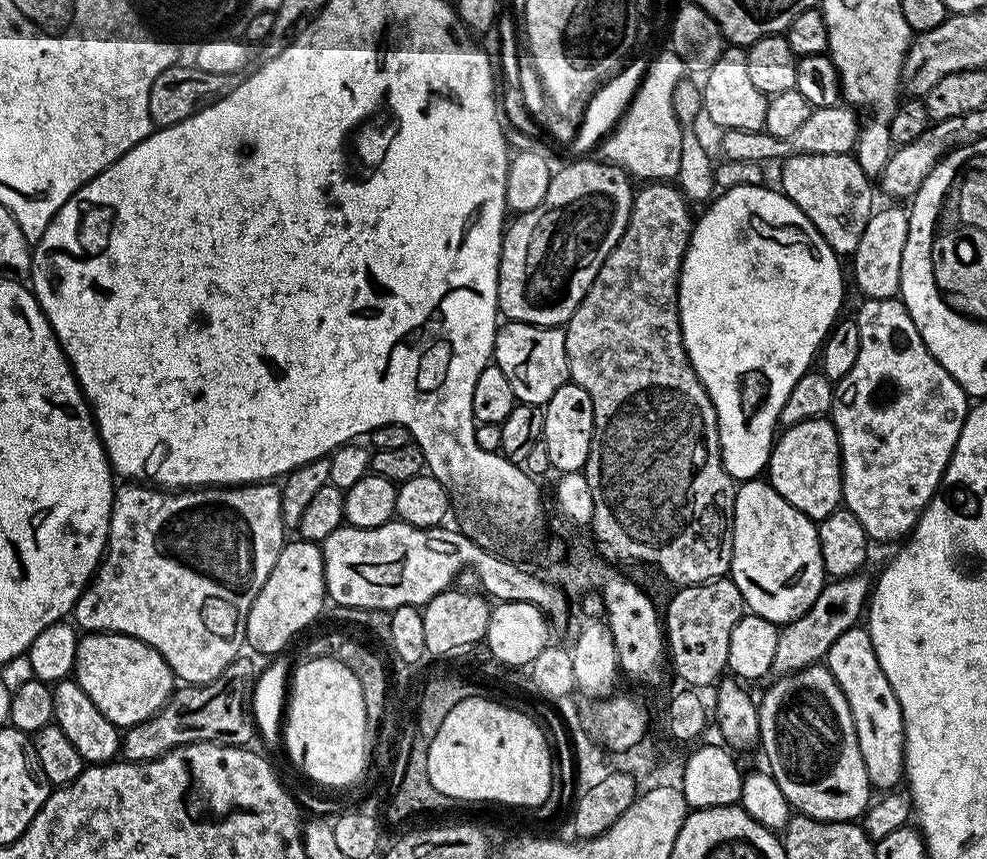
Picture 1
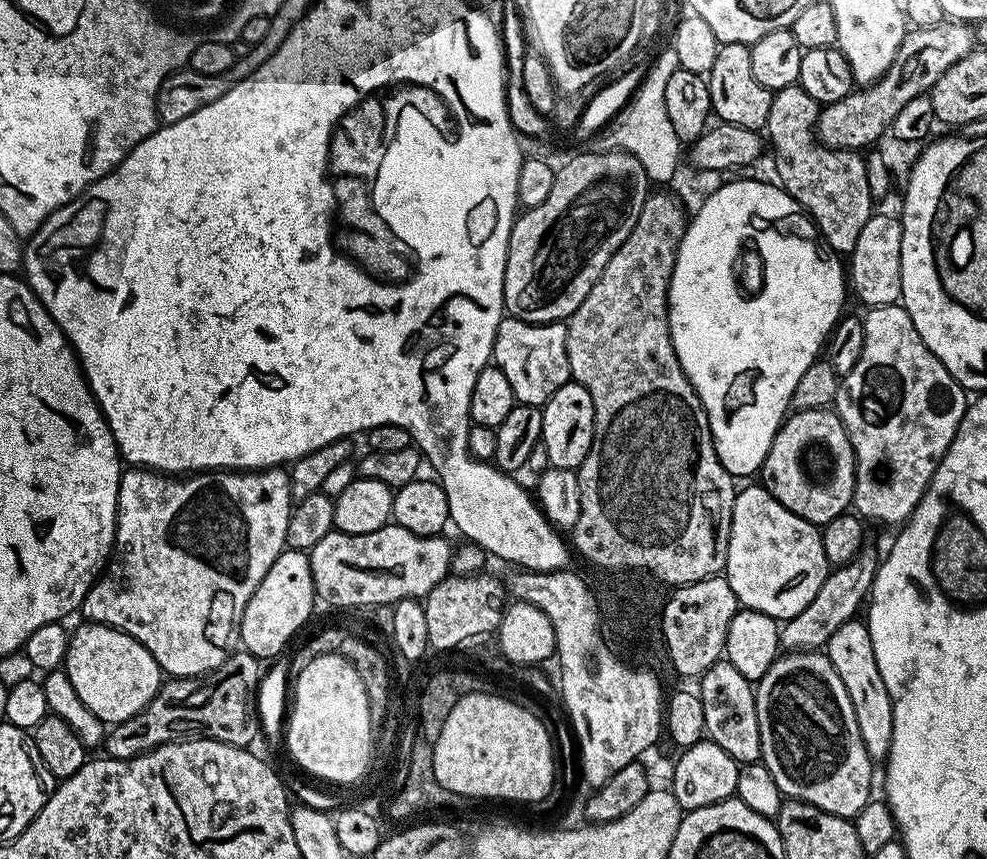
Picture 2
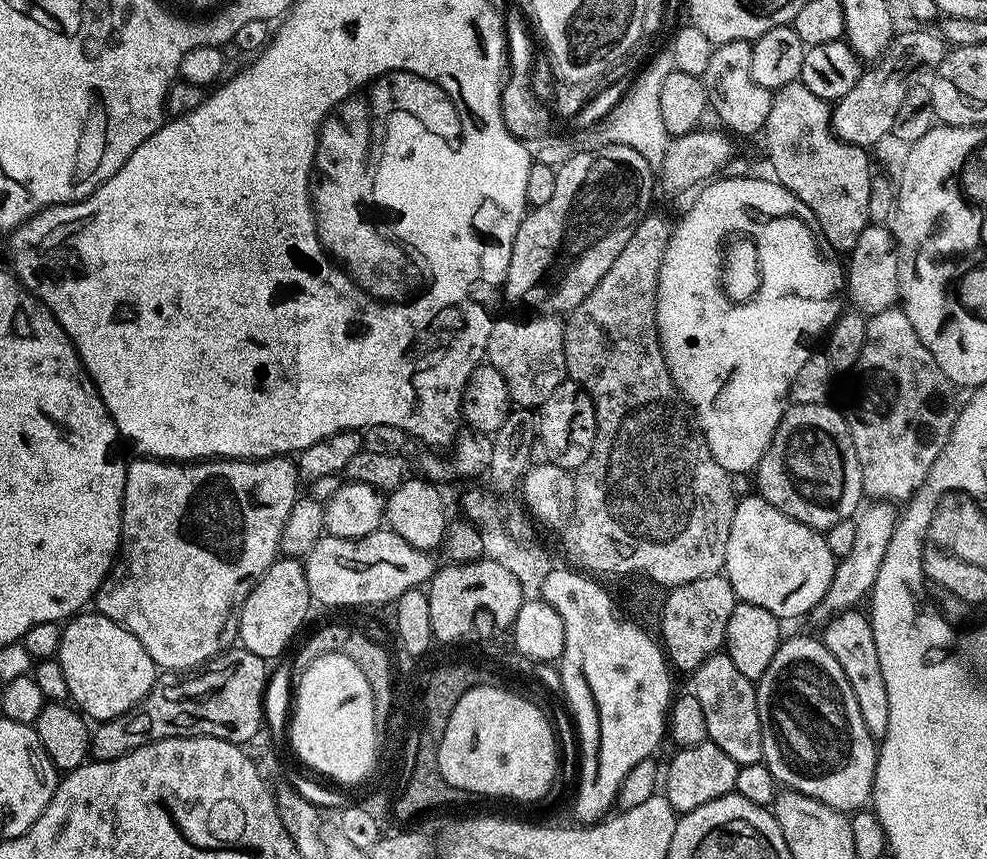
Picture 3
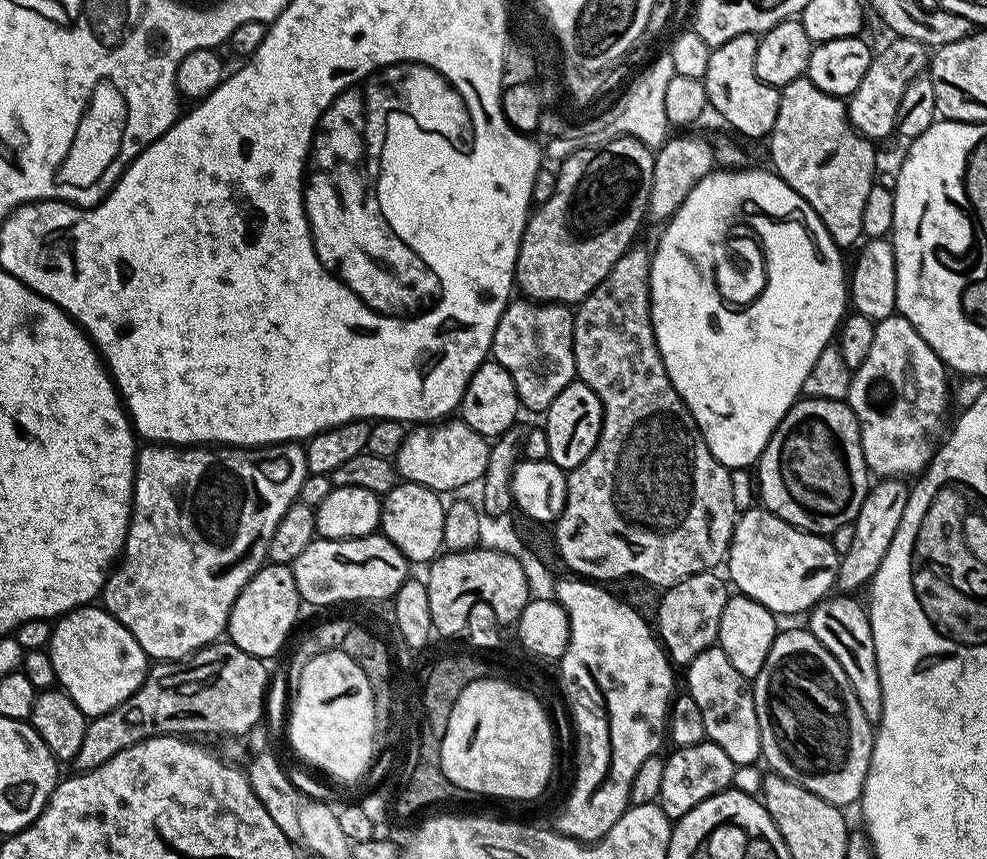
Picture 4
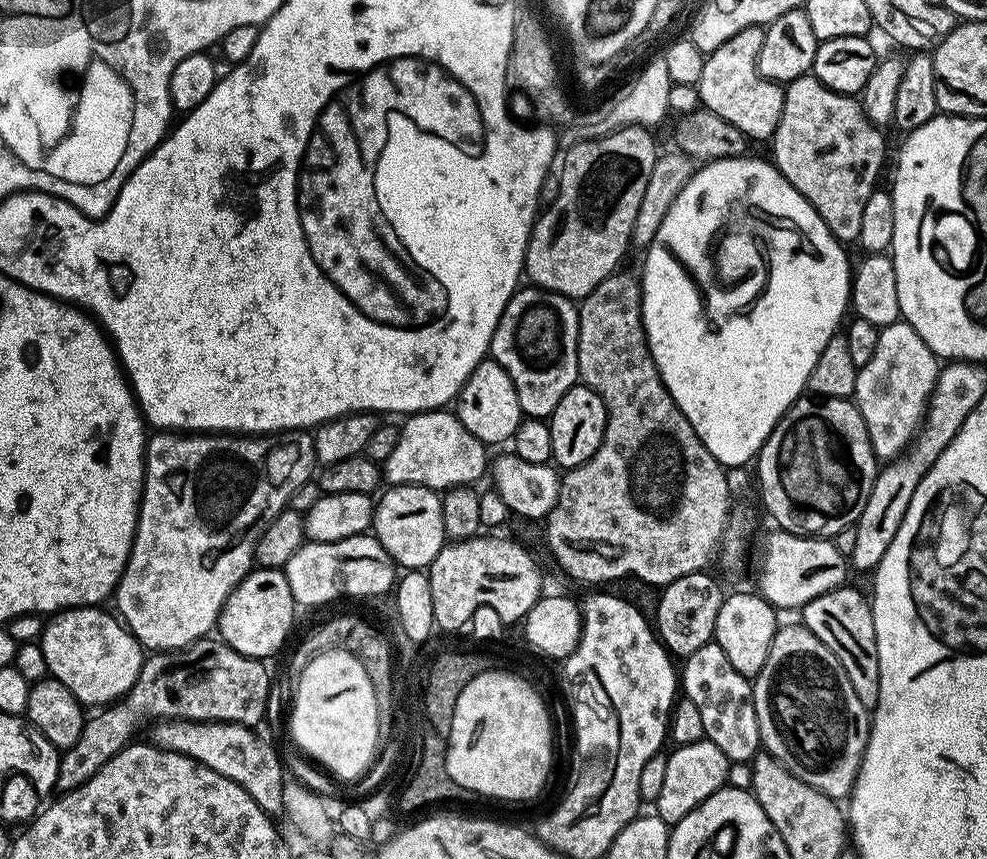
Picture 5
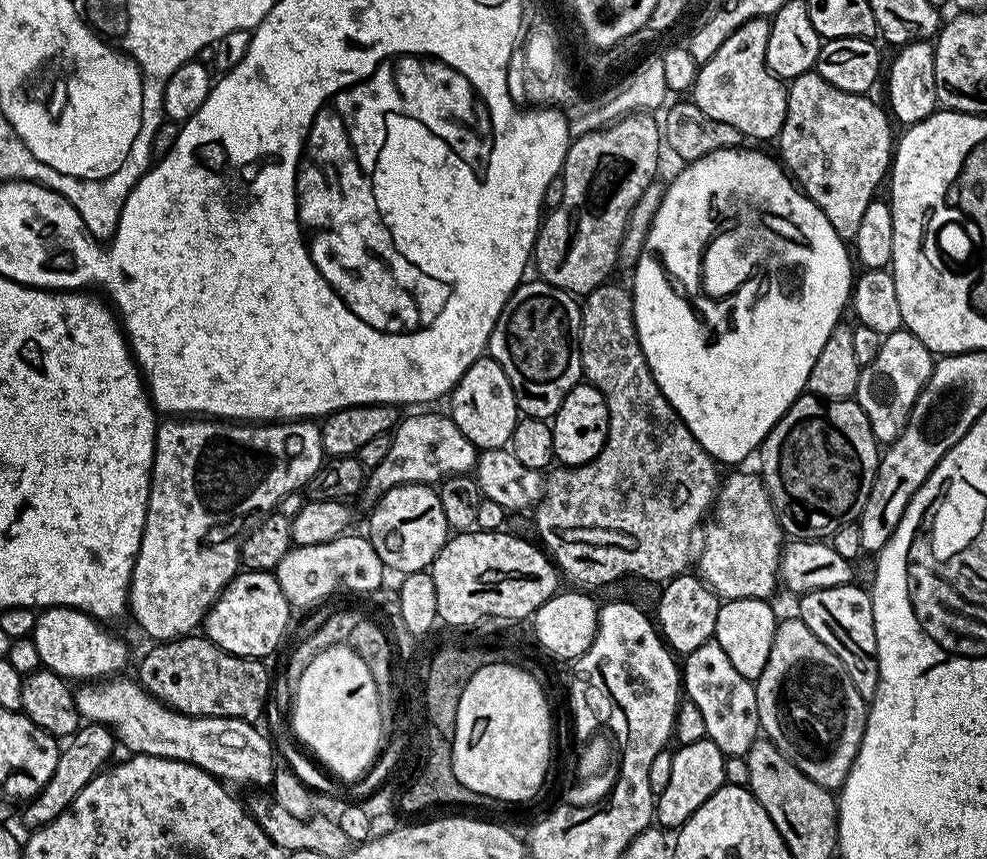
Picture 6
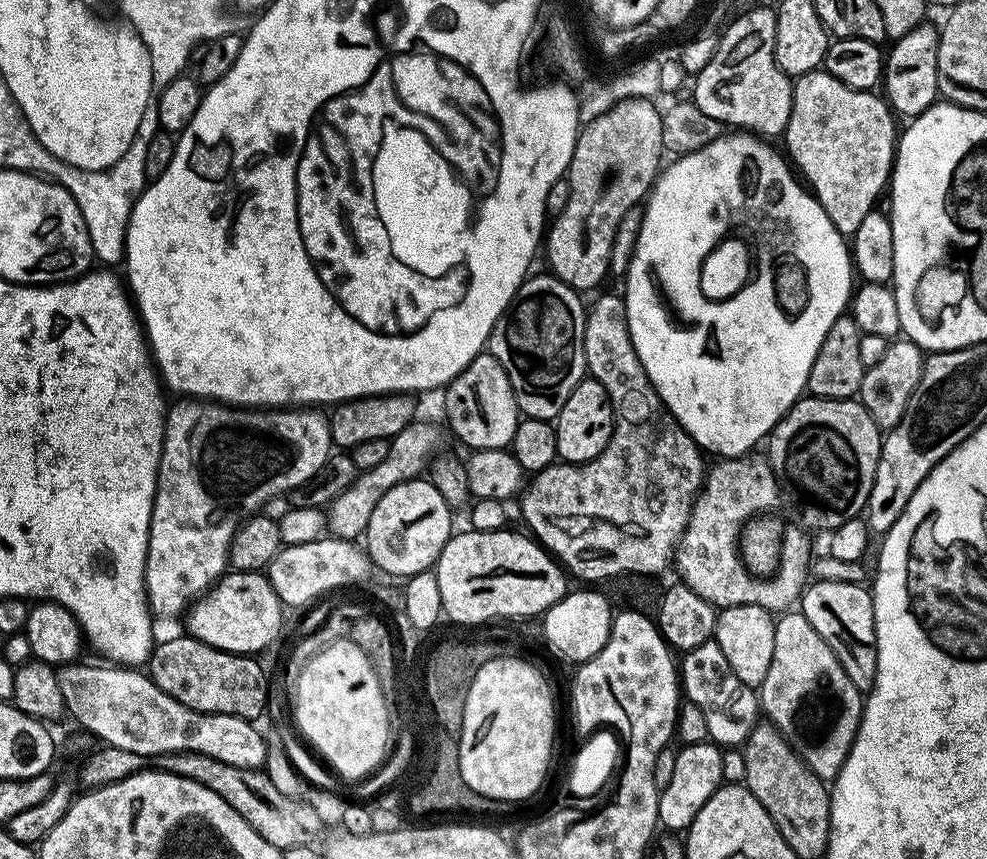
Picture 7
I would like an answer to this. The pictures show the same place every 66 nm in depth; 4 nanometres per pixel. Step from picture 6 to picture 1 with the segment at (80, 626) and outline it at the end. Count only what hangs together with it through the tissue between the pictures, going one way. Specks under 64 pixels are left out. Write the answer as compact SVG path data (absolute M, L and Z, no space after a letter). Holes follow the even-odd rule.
M90 632L81 635L74 679L82 686L82 690L86 690L90 702L94 702L94 706L98 706L98 710L102 710L102 714L106 714L106 718L110 718L110 722L121 730L133 728L138 722L155 716L164 707L176 686L175 676L158 650L132 636L123 636L121 632Z

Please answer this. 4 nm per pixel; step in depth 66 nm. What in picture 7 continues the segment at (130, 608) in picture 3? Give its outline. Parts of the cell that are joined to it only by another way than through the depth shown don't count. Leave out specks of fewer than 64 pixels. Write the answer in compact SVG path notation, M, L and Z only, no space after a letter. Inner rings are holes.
M184 398L167 409L164 418L164 445L158 466L156 479L156 497L150 518L150 534L148 535L148 553L146 554L146 570L144 571L144 589L148 595L148 610L153 617L172 620L175 616L183 617L193 603L200 599L228 568L228 551L233 538L240 531L240 525L249 516L255 516L263 509L264 504L275 496L282 496L306 483L328 461L333 451L332 435L328 425L328 416L323 411L313 410L308 406L288 406L283 410L245 410L239 406L218 404L199 398Z

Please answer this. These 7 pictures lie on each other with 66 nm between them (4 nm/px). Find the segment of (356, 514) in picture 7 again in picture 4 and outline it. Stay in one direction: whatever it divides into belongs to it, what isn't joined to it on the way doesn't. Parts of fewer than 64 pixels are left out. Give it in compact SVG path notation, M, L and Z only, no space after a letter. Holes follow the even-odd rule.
M448 418L443 422L424 422L413 427L402 442L402 450L398 450L394 463L401 481L445 494L456 492L467 484L479 485L486 474L491 453L489 437L478 434L478 430L471 428L463 418Z

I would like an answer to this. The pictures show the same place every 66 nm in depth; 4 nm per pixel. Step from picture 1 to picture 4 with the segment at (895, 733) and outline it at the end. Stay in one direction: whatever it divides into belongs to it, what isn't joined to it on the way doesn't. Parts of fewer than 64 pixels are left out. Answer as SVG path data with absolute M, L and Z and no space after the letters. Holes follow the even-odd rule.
M832 594L821 600L811 609L806 621L807 627L838 658L838 666L846 670L846 678L850 678L850 686L854 690L854 698L858 698L858 706L862 706L862 714L873 722L879 721L882 714L882 682L878 678L878 658L874 650L874 634L872 618L867 607L864 608L852 594Z

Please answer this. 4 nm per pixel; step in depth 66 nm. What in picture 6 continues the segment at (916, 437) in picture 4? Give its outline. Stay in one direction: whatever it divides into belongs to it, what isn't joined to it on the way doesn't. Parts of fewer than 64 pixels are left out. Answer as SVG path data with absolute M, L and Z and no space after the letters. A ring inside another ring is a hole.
M899 330L885 335L882 350L878 350L878 358L874 358L874 362L861 367L854 399L857 404L862 406L866 418L870 422L870 430L876 435L877 441L881 445L887 446L900 436L900 432L906 426L908 415L918 398L918 394L923 390L930 378L933 363L934 353L914 333Z

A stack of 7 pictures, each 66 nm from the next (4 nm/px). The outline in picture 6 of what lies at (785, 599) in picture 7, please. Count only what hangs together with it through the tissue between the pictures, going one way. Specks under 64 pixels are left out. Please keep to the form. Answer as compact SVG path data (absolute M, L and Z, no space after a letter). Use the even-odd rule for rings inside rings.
M732 470L728 477L723 477L719 485L715 505L702 528L704 549L699 549L700 569L698 575L721 601L738 598L768 600L771 592L778 586L781 575L781 545L768 540L765 544L758 541L767 532L777 531L776 511L768 499L764 481L759 475L751 476L748 472Z

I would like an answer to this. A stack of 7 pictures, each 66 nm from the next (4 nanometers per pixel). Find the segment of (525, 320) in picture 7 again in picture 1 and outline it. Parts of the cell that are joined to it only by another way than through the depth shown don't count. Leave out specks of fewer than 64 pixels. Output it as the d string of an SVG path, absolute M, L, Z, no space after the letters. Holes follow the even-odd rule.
M504 322L496 329L496 347L494 362L506 374L510 390L514 390L517 401L521 404L547 404L554 390L569 383L568 359L564 328L543 328L537 324L518 324Z

